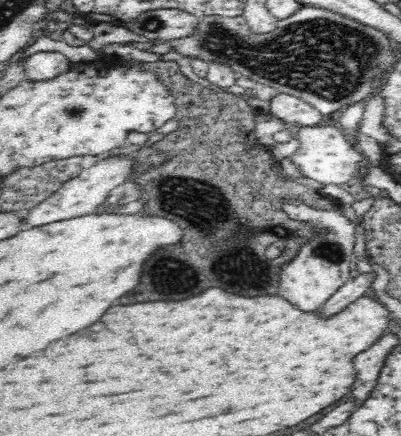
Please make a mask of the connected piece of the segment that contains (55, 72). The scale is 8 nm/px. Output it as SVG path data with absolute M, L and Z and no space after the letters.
M41 51L28 57L25 77L29 80L48 80L65 73L72 64L68 57L57 51Z

